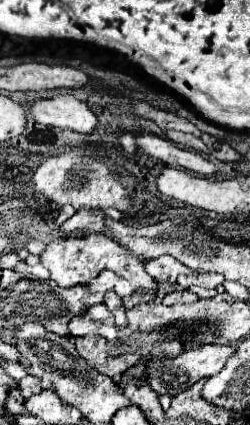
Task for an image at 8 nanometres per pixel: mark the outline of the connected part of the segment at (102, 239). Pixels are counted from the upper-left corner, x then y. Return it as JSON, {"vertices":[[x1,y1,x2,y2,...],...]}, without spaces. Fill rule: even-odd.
{"vertices":[[87,234,87,236,77,236,77,238,71,236,71,238,55,240,47,246,47,250,39,258,41,258,41,264,51,272,51,280,65,288,85,284,89,278,95,278,105,268,121,274,121,277,129,280,137,288,133,296,122,299,126,308,131,308,139,302,153,300,153,292,157,288,153,278,149,278,149,274,143,270,143,262,125,246,121,246,119,242,113,242,113,238,105,234]]}

